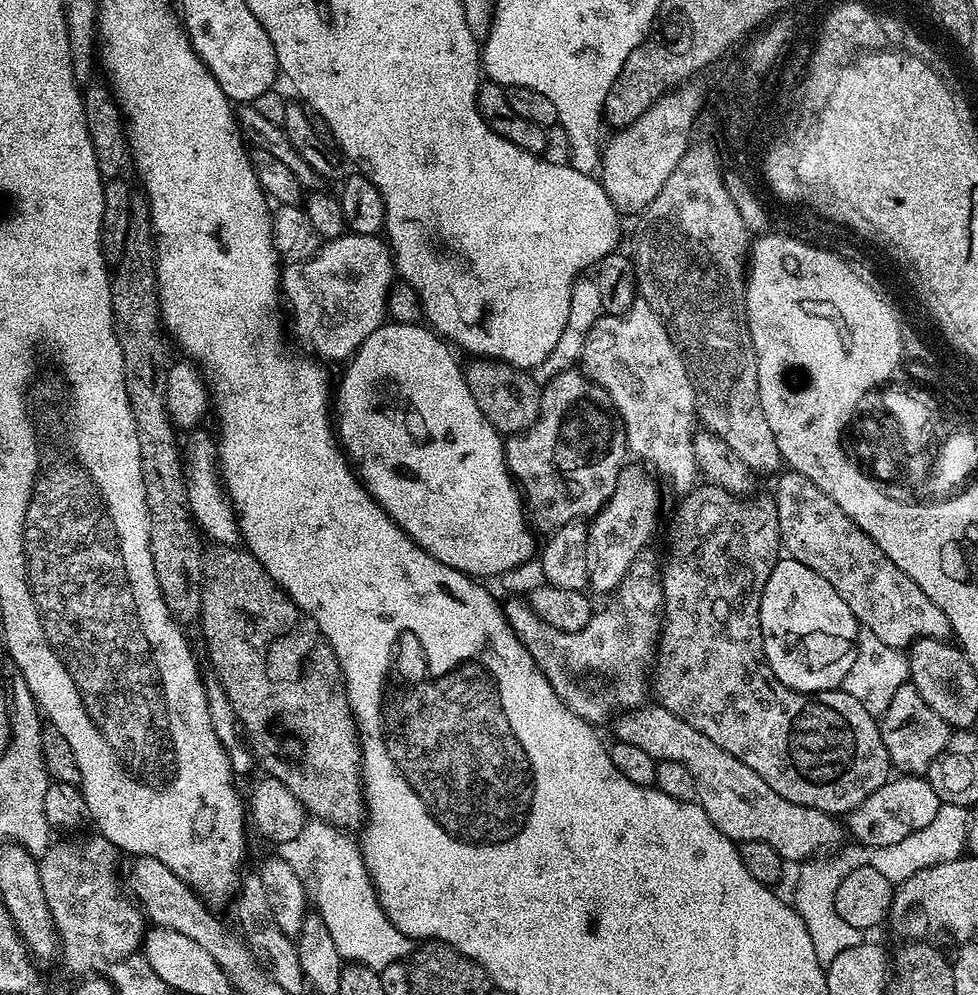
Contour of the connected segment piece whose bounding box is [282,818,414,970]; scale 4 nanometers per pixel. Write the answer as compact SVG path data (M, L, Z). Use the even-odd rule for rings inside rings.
M309 819L304 829L308 836L300 840L300 848L282 848L282 855L302 874L311 907L326 924L326 930L330 930L330 938L334 938L340 957L377 970L385 970L395 960L403 961L413 951L414 941L400 933L398 926L384 913L357 841L353 837L351 840L347 831L325 820Z

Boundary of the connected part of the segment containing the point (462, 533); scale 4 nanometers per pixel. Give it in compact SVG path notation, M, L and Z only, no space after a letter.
M385 322L381 324L378 330L374 330L374 334L370 334L370 338L366 338L366 342L362 342L362 346L356 351L356 355L351 357L347 361L346 367L348 369L344 372L344 377L340 380L340 388L335 389L334 392L334 427L336 429L336 434L338 437L338 443L346 453L349 461L356 462L360 460L360 468L358 467L358 475L368 492L373 496L374 499L380 504L382 508L386 510L388 517L393 520L397 526L406 533L409 538L413 540L418 546L422 546L422 550L426 550L434 558L438 558L438 562L442 562L446 566L450 566L454 570L459 572L465 572L467 576L473 578L484 578L480 576L496 576L499 572L512 572L515 570L519 564L524 564L528 559L535 557L538 552L538 540L532 537L533 529L530 527L529 517L526 515L526 504L522 499L521 489L518 487L513 475L508 471L508 463L504 457L504 440L502 439L499 432L491 422L486 418L486 414L482 414L482 410L478 406L478 402L474 402L474 398L470 394L470 386L468 385L468 378L465 369L460 368L460 364L456 361L457 353L453 351L451 347L431 327L425 326L423 323L415 324L415 322L409 322L406 324L397 324L395 322Z

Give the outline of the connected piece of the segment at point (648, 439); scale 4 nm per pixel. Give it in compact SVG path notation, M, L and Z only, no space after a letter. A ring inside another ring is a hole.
M637 298L630 310L617 316L602 315L594 322L589 336L585 339L582 371L598 387L606 390L606 394L618 410L626 430L629 453L633 457L636 455L635 459L647 465L661 481L669 480L673 490L680 492L679 494L687 494L697 487L698 469L694 456L694 436L698 431L698 419L694 387L687 376L680 352L670 338L668 327L660 321L658 314L654 314L654 310L650 310L646 301Z

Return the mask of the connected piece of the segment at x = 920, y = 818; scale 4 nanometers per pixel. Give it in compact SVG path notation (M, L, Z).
M900 774L889 778L881 788L874 790L874 794L870 794L870 798L866 798L852 812L847 813L846 832L857 840L857 845L865 848L891 846L929 825L940 806L938 794L934 794L927 778L923 775Z

